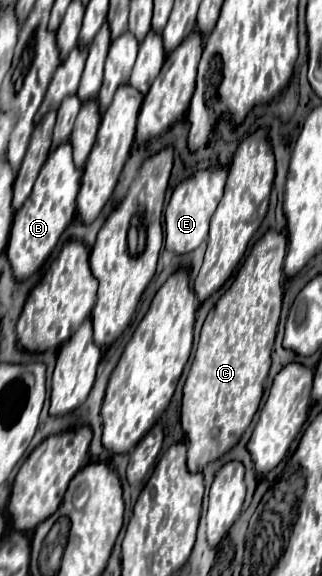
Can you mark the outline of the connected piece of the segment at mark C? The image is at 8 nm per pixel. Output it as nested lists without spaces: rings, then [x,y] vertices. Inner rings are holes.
[[[265,232],[253,244],[227,292],[205,318],[195,360],[183,387],[181,406],[181,426],[189,438],[187,468],[191,472],[203,470],[207,462],[231,450],[259,408],[282,310],[285,252],[285,234]]]

